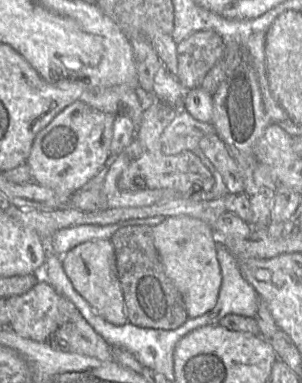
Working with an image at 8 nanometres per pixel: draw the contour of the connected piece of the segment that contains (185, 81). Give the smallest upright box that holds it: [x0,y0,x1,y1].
[177,30,225,90]

